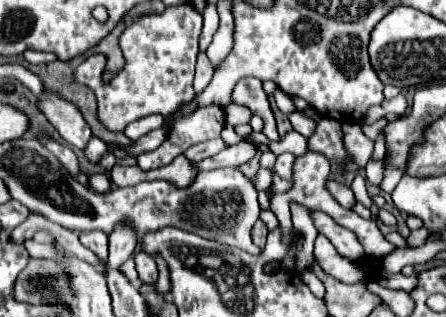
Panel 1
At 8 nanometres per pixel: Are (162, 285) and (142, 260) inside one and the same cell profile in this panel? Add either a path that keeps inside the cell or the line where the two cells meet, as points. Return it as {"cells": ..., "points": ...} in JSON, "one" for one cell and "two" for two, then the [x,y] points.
{"cells":"two","points":[[152,285],[157,281],[158,278],[158,265],[156,264],[156,260],[154,259],[154,257]]}

